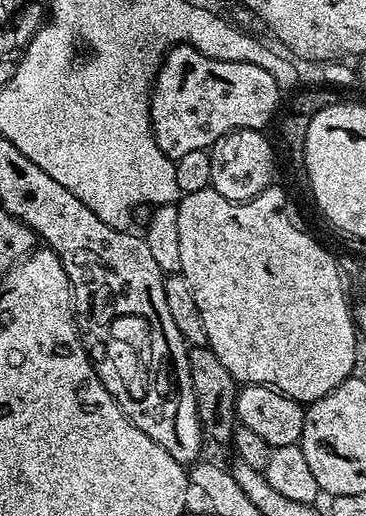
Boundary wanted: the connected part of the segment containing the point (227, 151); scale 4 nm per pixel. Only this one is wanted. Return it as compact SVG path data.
M231 129L226 135L219 137L208 149L210 155L210 188L218 191L231 201L253 201L259 193L266 191L273 184L272 176L278 173L278 153L272 150L270 142L264 138L265 134L259 129Z

